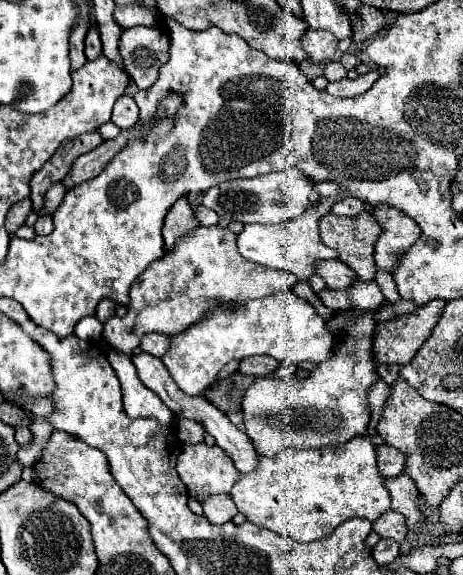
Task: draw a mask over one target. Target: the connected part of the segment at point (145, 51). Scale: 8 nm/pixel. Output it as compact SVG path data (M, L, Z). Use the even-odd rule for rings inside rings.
M130 27L120 37L124 69L138 89L148 89L158 79L160 67L170 59L168 33L160 27Z

